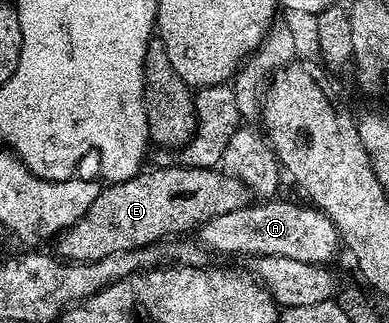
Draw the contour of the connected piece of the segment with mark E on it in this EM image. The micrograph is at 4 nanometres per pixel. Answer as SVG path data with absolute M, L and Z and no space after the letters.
M162 166L159 170L143 169L135 178L123 182L112 182L99 189L96 200L92 200L92 208L84 212L84 216L73 226L59 234L56 239L59 259L68 262L95 262L104 260L104 256L114 256L129 250L145 250L153 247L161 238L170 238L173 234L182 234L185 230L197 231L208 220L216 216L224 216L224 212L236 212L240 208L251 205L250 189L232 174L209 166Z

